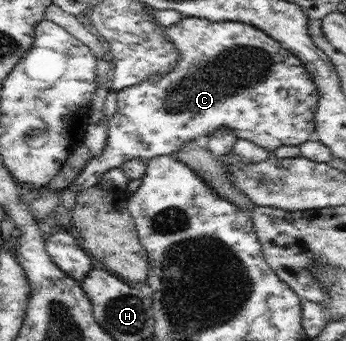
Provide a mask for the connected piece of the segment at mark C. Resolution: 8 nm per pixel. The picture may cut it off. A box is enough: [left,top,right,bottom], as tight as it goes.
[66,16,319,192]

